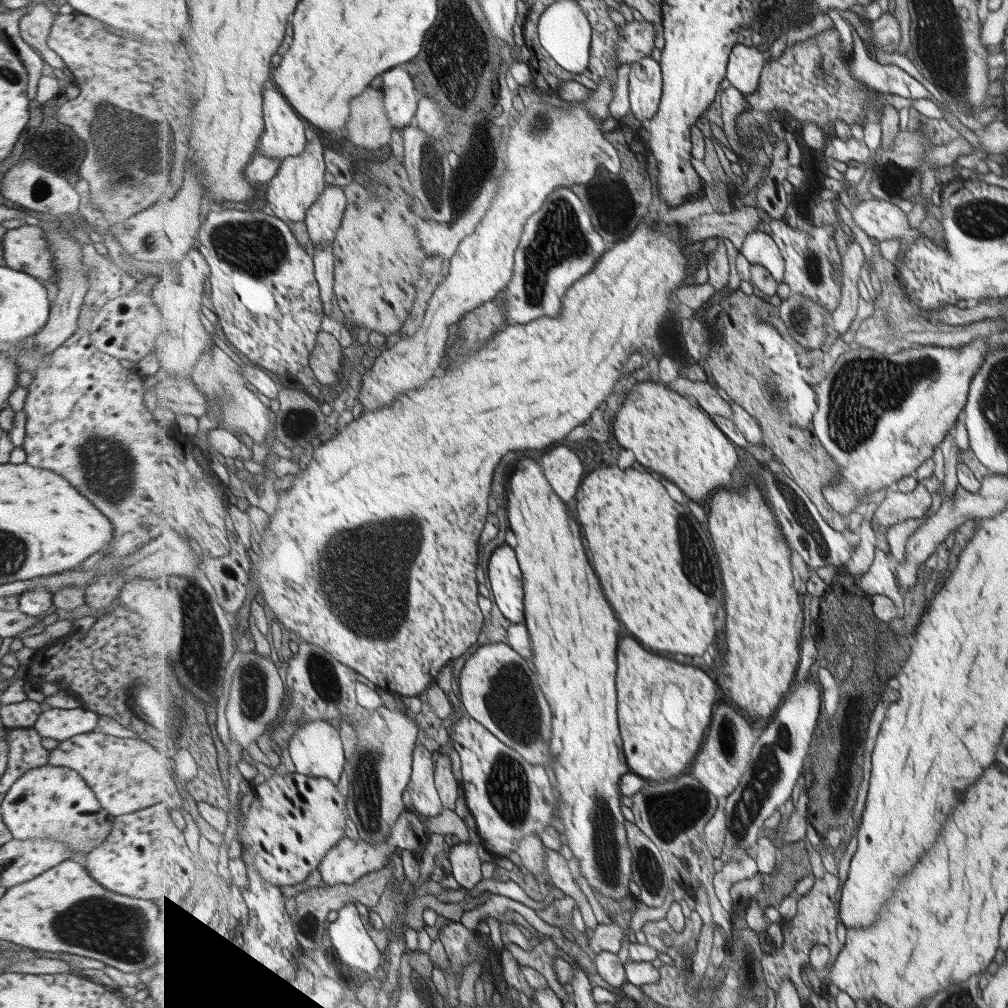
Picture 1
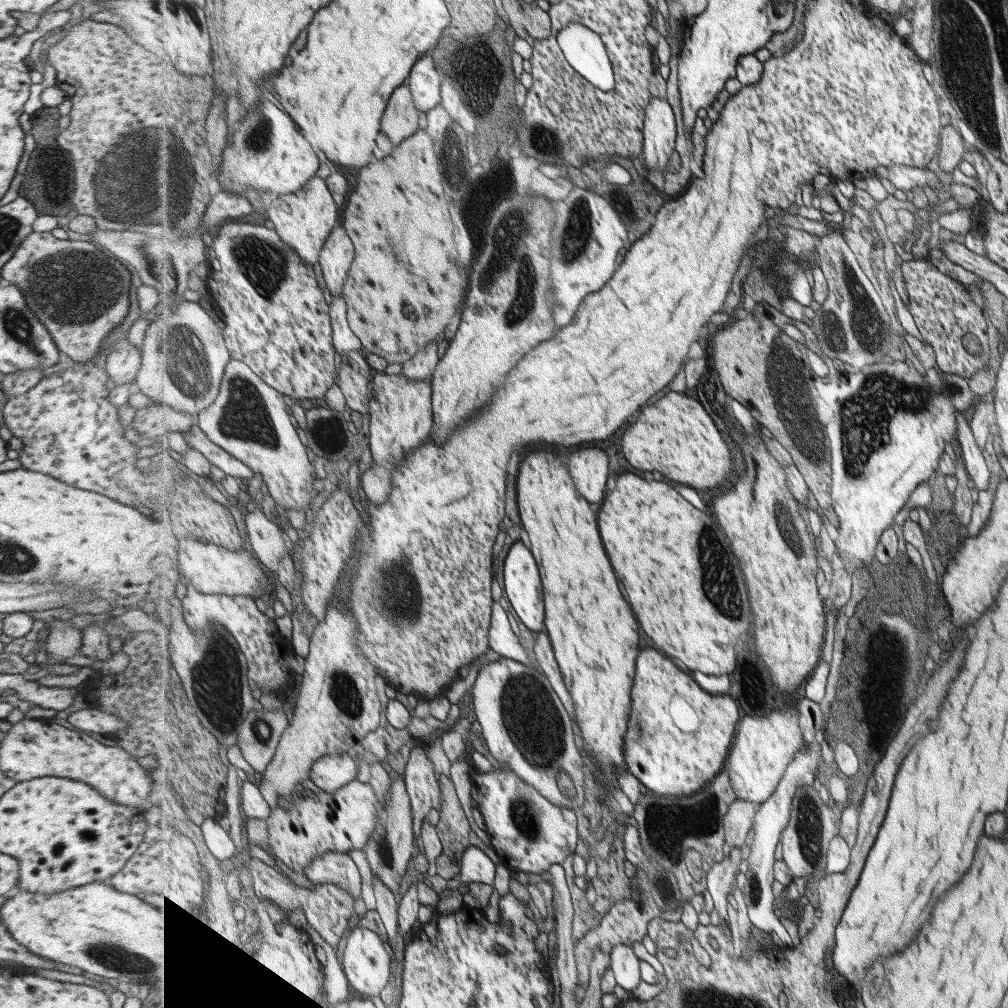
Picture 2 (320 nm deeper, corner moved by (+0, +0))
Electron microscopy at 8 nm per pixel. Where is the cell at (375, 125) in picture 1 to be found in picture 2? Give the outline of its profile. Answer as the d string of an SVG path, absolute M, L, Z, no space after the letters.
M407 86L397 88L391 95L386 114L383 115L383 134L396 146L419 131L421 110L415 106L411 89Z

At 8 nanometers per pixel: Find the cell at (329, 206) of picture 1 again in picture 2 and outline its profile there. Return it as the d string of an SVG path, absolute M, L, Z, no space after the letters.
M343 222L334 228L325 243L320 266L326 282L326 288L332 295L343 295L344 284L349 276L355 258L355 248Z

